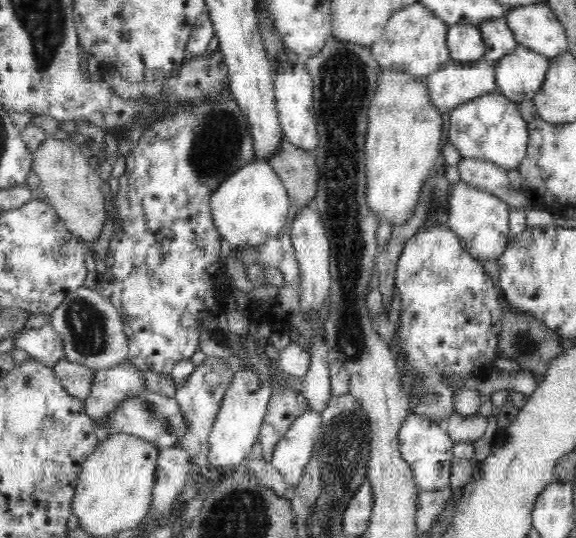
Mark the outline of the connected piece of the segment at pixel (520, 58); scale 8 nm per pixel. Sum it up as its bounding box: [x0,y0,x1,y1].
[495,44,550,103]

